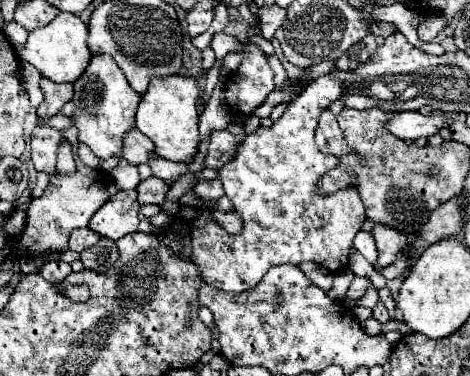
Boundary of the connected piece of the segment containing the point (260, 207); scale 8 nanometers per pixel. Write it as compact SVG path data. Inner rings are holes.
M323 75L317 81L311 81L303 89L303 93L299 93L289 103L287 111L281 115L279 121L275 121L271 127L259 127L253 135L239 143L233 159L227 165L223 165L223 169L219 169L219 179L225 187L225 195L233 201L235 211L241 215L243 229L237 235L229 235L215 221L211 211L209 213L205 211L191 221L191 241L193 241L191 261L197 263L205 283L221 291L241 293L253 289L263 279L269 267L281 263L299 265L301 261L313 261L331 273L339 273L347 267L353 237L357 235L365 219L363 201L355 189L343 189L331 195L319 195L315 191L315 181L319 179L319 175L339 165L337 157L319 153L315 145L315 127L319 123L321 111L327 109L335 99L339 99L343 91L345 89L341 81L335 81L335 77L331 75Z

